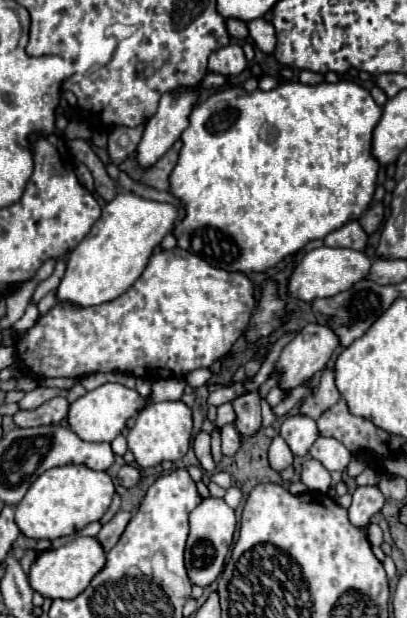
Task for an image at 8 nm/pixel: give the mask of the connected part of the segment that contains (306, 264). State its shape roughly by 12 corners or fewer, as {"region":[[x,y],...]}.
{"region":[[312,249],[288,277],[298,301],[332,297],[364,279],[354,249]]}

